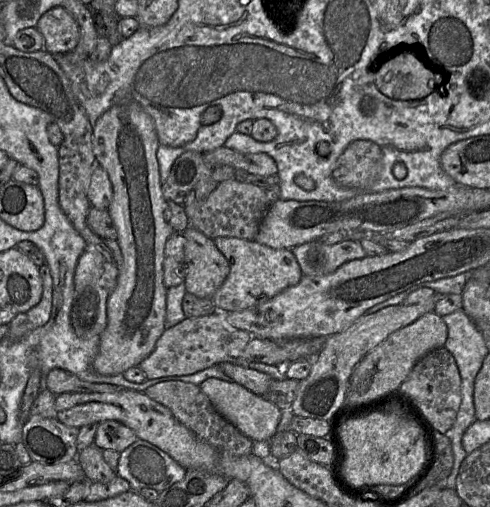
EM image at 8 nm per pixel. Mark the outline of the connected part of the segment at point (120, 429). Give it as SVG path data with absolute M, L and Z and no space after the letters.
M107 420L98 424L93 444L101 450L121 453L137 439L132 429L118 421Z

